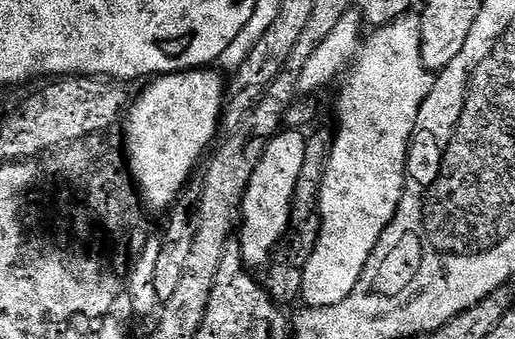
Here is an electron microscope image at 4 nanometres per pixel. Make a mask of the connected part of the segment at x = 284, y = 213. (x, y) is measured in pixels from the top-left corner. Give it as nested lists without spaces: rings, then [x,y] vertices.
[[[283,129],[275,134],[266,145],[264,156],[248,184],[240,241],[242,259],[251,268],[262,266],[267,261],[266,266],[275,257],[274,249],[281,244],[282,237],[292,227],[293,196],[296,192],[296,180],[300,177],[300,167],[304,165],[306,139],[307,135],[302,130]]]

